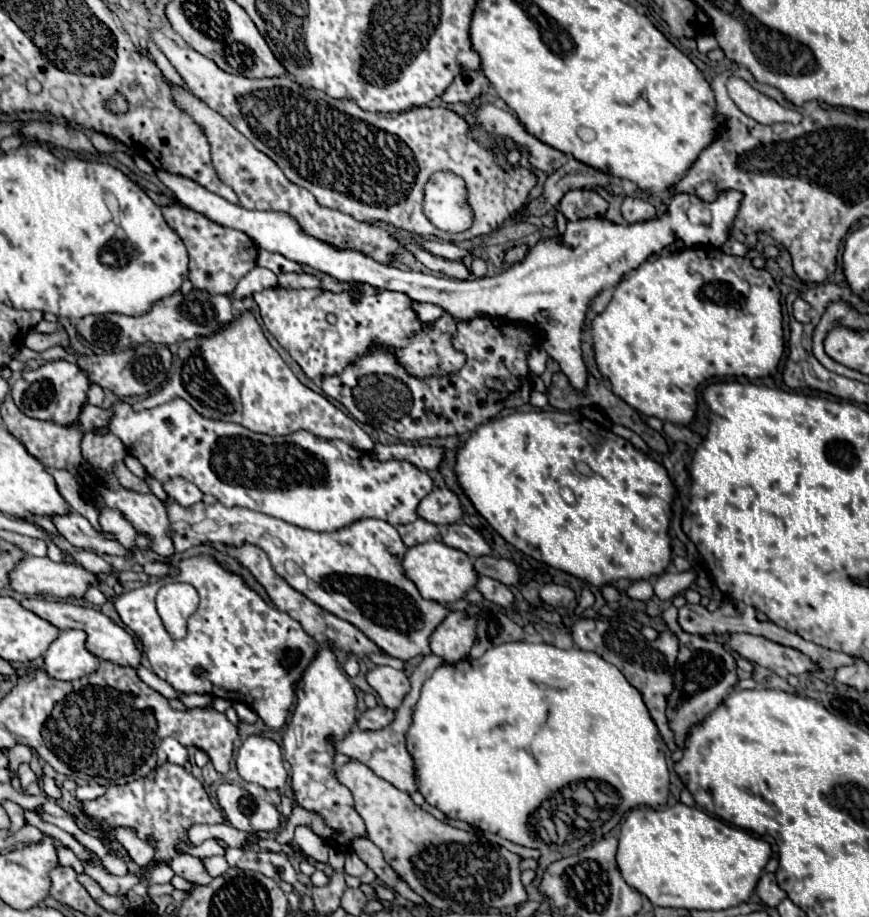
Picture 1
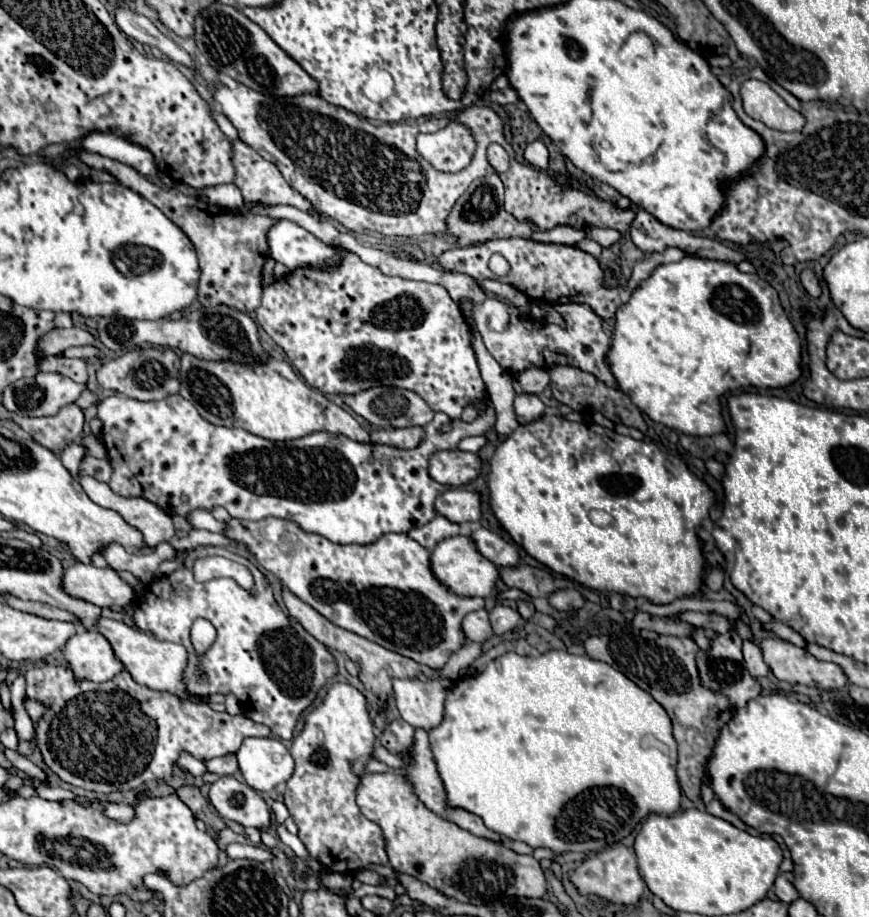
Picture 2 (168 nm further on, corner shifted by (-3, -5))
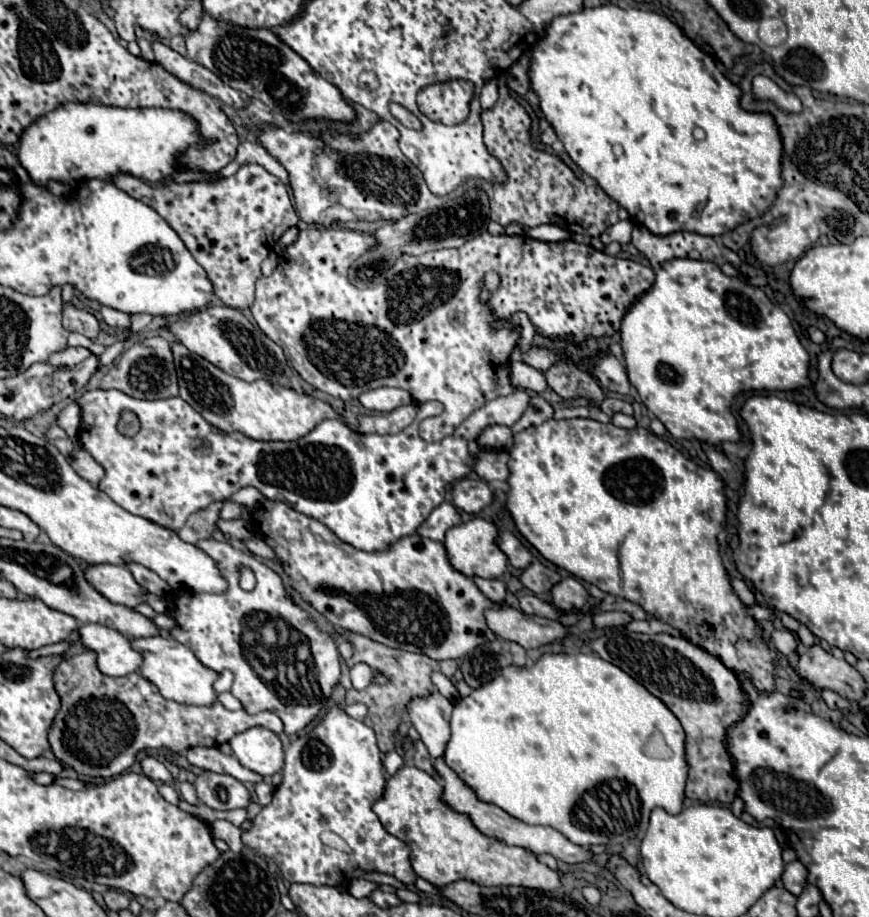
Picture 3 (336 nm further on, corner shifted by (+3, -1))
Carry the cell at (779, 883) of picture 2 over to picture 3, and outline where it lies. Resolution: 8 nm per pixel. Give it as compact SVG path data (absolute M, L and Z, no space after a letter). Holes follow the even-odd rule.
M793 861L793 863L787 863L785 865L785 873L781 877L783 885L787 891L791 891L793 895L801 895L807 879L805 879L807 871L805 871L805 865L801 861Z

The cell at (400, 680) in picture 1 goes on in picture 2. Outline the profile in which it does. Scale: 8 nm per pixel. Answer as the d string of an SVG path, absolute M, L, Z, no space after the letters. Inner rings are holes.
M393 679L393 697L397 703L397 709L401 713L401 717L413 725L413 727L423 727L425 731L429 731L431 727L437 727L443 719L443 701L447 691L451 689L453 681L445 679L433 679L433 681L419 681L419 679Z

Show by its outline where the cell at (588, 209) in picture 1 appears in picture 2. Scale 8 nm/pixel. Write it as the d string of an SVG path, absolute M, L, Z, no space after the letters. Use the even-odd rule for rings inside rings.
M587 225L587 235L589 235L589 239L593 239L593 241L597 241L599 245L603 245L603 247L609 247L609 245L613 245L619 237L621 237L621 233L617 231L617 229L599 229L599 227L591 227L591 225Z

